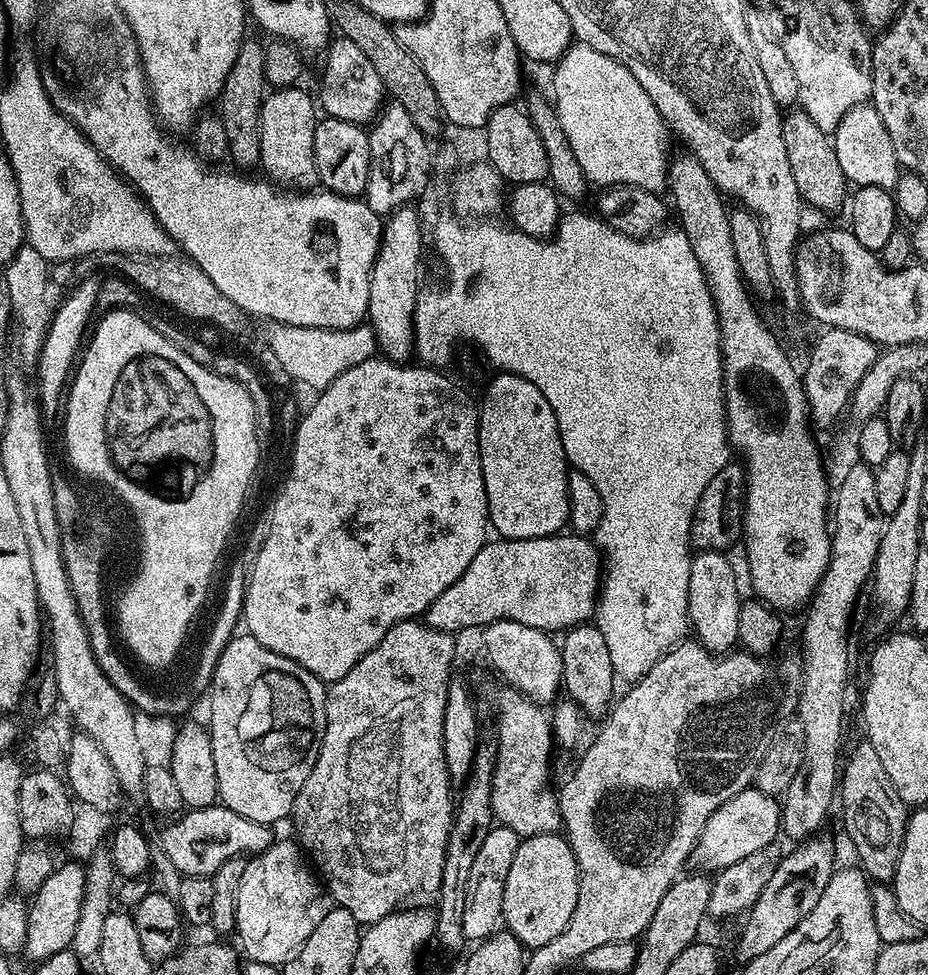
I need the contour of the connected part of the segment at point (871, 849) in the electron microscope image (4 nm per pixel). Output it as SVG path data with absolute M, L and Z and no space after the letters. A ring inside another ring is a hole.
M860 738L843 757L838 777L838 804L844 807L844 832L860 859L858 864L864 875L872 882L895 880L910 808L898 798L898 790L894 790L886 770L882 770L878 750L874 750L866 738Z

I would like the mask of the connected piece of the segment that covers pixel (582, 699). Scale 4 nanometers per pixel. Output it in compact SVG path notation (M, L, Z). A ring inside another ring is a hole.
M592 622L578 624L575 628L567 629L562 639L558 647L564 671L563 687L567 695L580 707L585 717L607 717L614 704L612 691L618 685L618 677L610 662L610 649L606 647L606 638L602 638L602 630L598 630Z

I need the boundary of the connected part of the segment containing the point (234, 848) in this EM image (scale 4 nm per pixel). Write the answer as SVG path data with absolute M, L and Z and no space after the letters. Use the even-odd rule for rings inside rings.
M219 802L211 804L208 808L194 808L185 811L176 819L180 818L181 820L176 820L161 830L158 848L159 851L166 854L166 858L170 858L170 862L174 862L181 877L207 876L211 878L224 862L236 857L251 858L257 853L264 852L274 843L273 829L269 825L250 822L250 818L242 818L242 814L234 814L234 810L224 807Z

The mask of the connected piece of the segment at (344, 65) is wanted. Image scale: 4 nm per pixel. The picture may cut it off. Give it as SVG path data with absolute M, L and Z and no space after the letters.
M343 38L333 39L329 43L324 58L324 73L320 76L320 96L318 95L323 115L361 126L371 125L385 107L386 93L382 78L378 78L378 70L374 70L370 58L366 58L366 54L362 54L354 42Z

